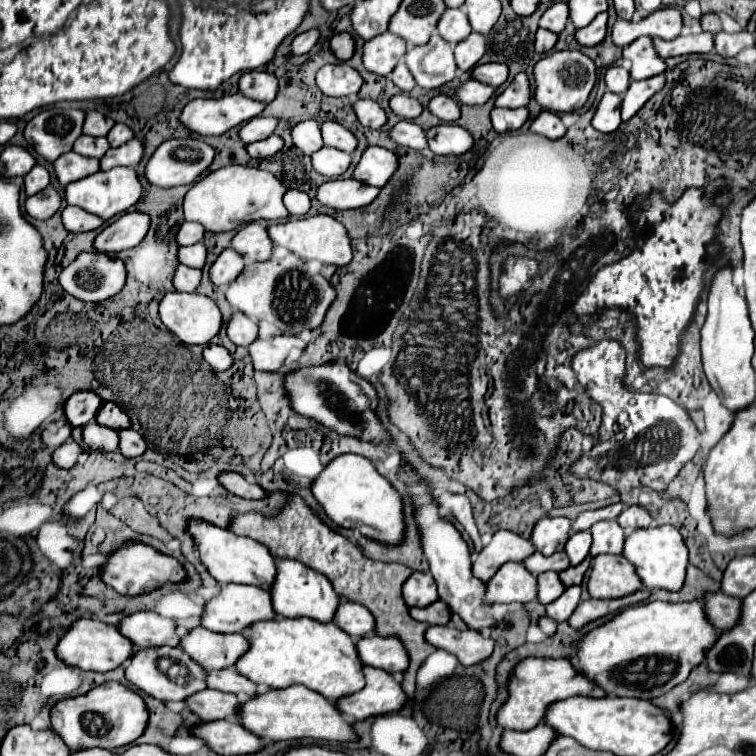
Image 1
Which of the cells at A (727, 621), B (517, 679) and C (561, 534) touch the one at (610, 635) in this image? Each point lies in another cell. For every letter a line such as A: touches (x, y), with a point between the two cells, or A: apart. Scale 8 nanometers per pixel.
A: touches (707, 618)
B: touches (586, 677)
C: apart

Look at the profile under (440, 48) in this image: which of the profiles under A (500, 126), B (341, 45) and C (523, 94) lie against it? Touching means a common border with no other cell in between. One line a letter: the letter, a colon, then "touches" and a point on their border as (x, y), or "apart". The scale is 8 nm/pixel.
A: apart
B: apart
C: apart

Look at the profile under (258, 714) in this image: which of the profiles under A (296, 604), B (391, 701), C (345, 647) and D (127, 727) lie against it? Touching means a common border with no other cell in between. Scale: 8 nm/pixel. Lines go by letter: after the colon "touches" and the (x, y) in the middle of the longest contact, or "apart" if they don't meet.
A: apart
B: touches (340, 713)
C: touches (301, 685)
D: apart

